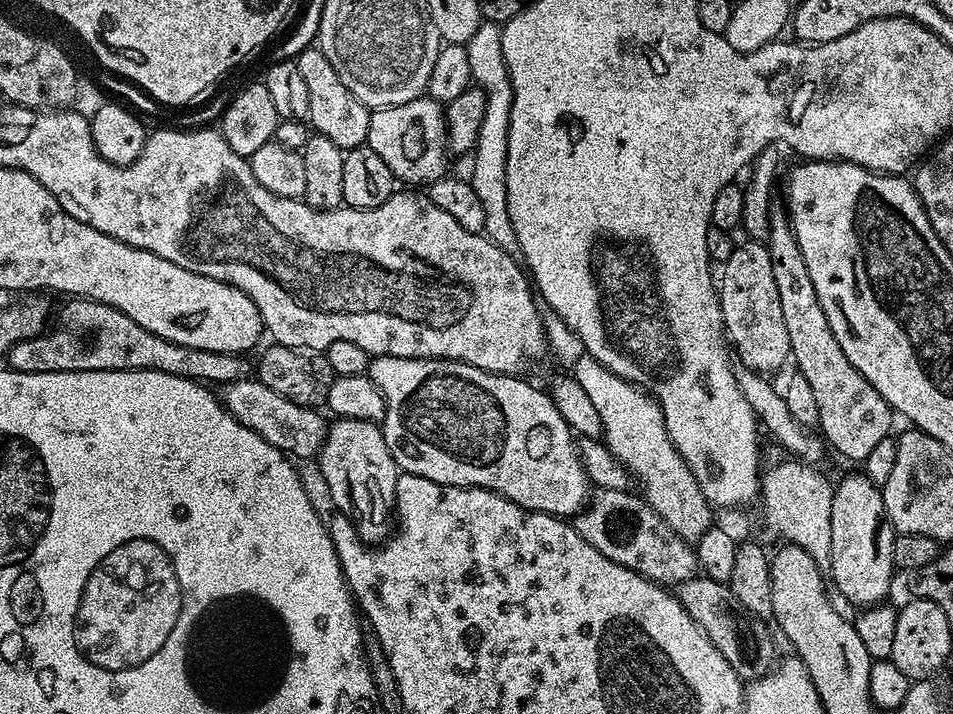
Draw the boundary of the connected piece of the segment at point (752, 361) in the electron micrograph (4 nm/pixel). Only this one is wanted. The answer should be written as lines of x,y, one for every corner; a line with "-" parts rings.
748,240
745,244
737,243
733,247
730,258
722,266
718,276
718,291
720,293
720,309
724,319
724,330
729,345
740,355
739,363
745,368
761,374
772,374
784,363
789,363
792,355
790,334
786,334
786,318
782,318
782,298
778,298
778,285
774,283
774,266
768,253
767,243

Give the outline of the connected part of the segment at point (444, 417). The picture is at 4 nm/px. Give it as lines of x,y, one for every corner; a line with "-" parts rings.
393,356
375,357
368,365
366,373
378,386
380,393
384,395
384,419
382,427
386,446
394,458
397,469
400,472
418,474
422,478
430,478
430,482
438,482
446,486
458,486
459,488
489,488
500,496
505,496
510,502
527,508
529,512
545,512
551,516
561,518
575,517
576,513
583,509
588,502
590,485
588,475
580,461
577,441
567,422
558,414
558,406
552,401
551,395
531,384
531,379
519,376
503,376
497,372
478,370
478,366
463,364
457,360
419,360
418,358
394,358

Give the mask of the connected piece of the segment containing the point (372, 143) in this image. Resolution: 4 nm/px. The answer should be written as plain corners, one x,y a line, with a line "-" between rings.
421,98
402,102
398,106
389,108
378,108
372,112
370,118
370,130
368,131
367,147
390,166
390,170
395,174
397,181
406,183
408,186
427,186
434,181
440,180
449,171
448,160
448,125
444,123
445,109
436,100

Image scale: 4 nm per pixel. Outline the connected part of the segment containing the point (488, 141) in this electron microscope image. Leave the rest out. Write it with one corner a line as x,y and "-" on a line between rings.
482,22
478,30
474,30
474,38
470,38
466,45
470,58
470,74
475,87
481,88
486,98
486,110
482,114
482,128
478,130
474,155
471,157
473,160
470,183
474,194
478,194
478,202
482,202
482,211
486,213
483,235
487,236
488,241
494,246
498,246
498,250
516,258
520,256
520,247
510,222
506,202
506,146
508,145
512,87
506,70
506,62
502,58
500,30
499,23

